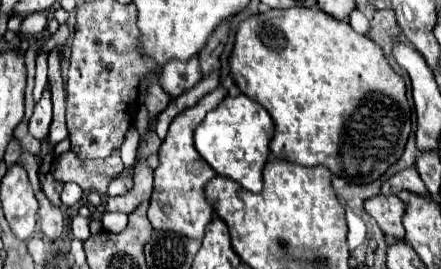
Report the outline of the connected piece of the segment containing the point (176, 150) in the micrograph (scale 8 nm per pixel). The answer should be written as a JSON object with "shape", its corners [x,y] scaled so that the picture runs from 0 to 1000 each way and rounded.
{"shape":[[[490,323],[481,346],[472,346],[463,368],[454,368],[440,398],[399,428],[395,450],[385,457],[381,502],[367,524],[367,546],[358,561],[363,613],[349,636],[349,710],[345,710],[340,777],[336,777],[336,814],[340,814],[349,851],[390,859],[390,866],[458,896],[467,836],[481,822],[481,799],[485,799],[481,770],[472,762],[472,747],[463,732],[463,688],[490,643],[444,561],[440,524],[435,524],[435,494],[449,472],[449,457],[467,435],[467,420],[481,413],[508,361],[512,361],[512,331]]]}

